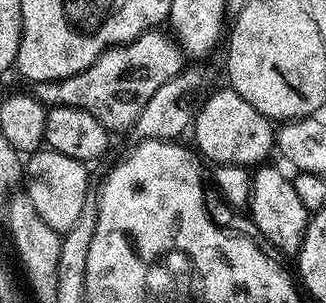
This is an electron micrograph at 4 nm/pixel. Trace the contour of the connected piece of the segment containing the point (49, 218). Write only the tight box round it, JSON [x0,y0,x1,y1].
[26,146,90,234]

